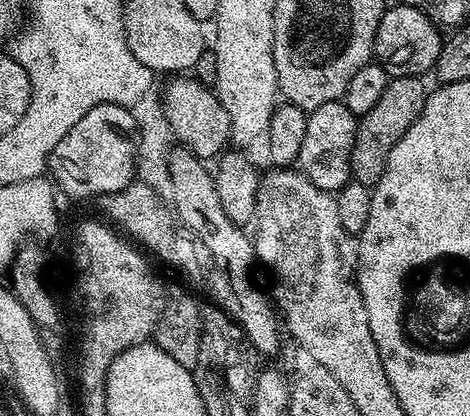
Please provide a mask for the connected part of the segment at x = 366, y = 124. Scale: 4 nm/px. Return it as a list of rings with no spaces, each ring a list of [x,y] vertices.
[[[419,76],[391,77],[382,98],[378,98],[376,105],[366,115],[359,117],[354,138],[354,150],[352,151],[352,179],[362,182],[367,188],[375,188],[388,165],[390,150],[394,150],[398,138],[402,138],[402,134],[406,134],[406,130],[410,130],[410,126],[416,121],[418,114],[422,114],[422,106],[429,93],[429,89],[424,88],[424,82]]]

